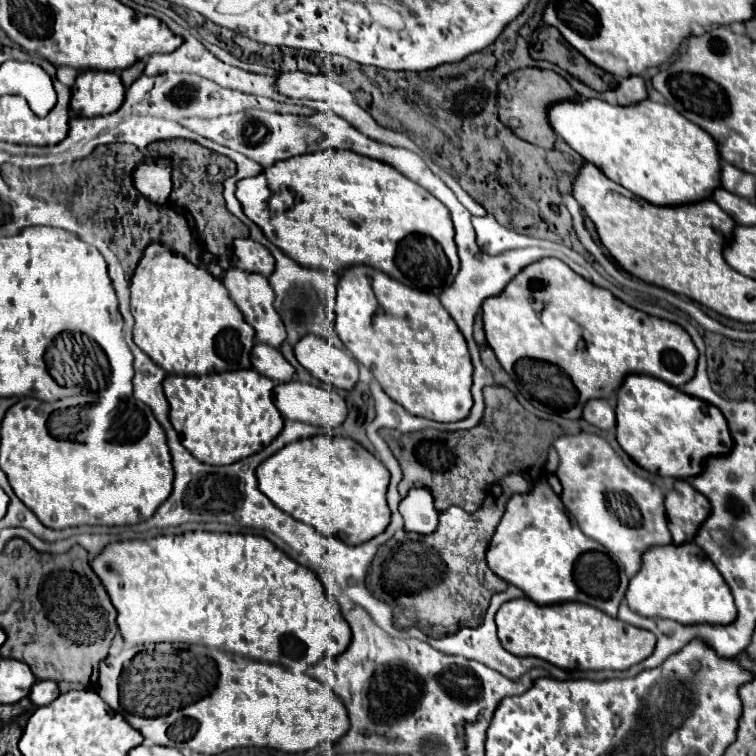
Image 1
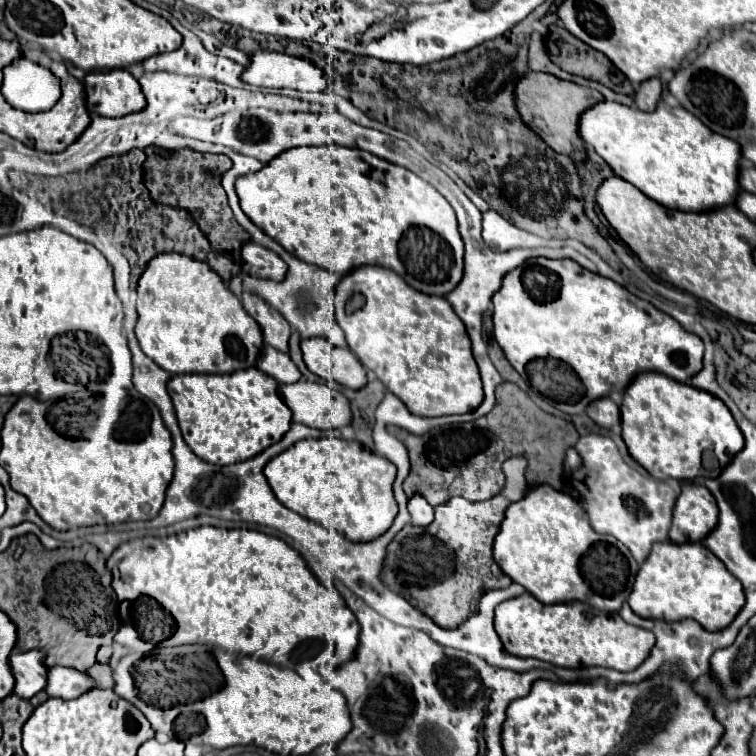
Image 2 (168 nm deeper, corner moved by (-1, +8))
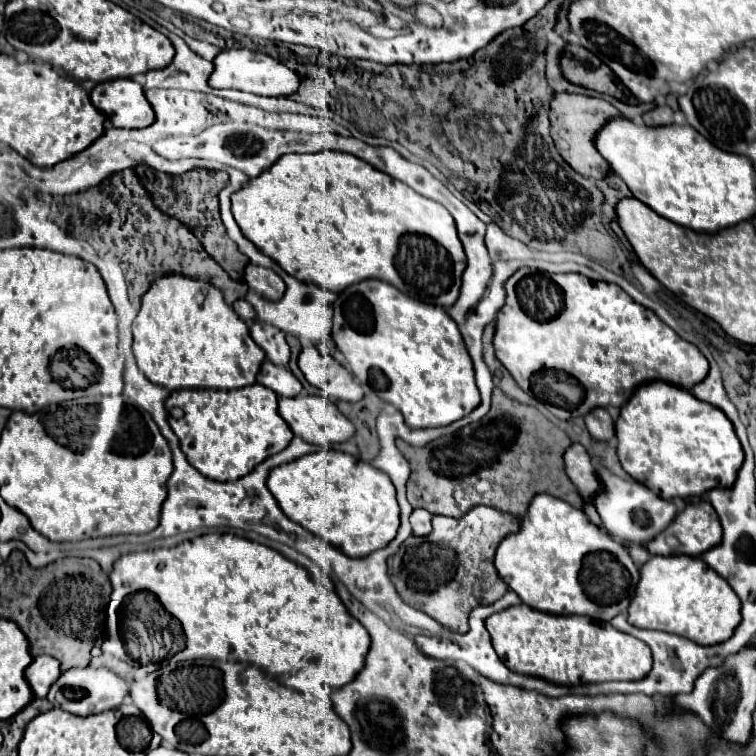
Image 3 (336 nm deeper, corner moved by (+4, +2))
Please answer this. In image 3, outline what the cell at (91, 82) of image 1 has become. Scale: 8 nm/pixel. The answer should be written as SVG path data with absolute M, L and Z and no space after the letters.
M130 78L96 84L90 100L116 128L146 128L154 122L154 110L144 96L144 88Z

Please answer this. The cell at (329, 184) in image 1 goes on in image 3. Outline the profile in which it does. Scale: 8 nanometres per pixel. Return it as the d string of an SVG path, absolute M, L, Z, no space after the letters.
M346 152L284 154L258 178L248 180L240 192L232 194L232 214L240 230L298 280L342 292L360 280L378 278L416 300L444 308L458 298L466 254L450 212Z

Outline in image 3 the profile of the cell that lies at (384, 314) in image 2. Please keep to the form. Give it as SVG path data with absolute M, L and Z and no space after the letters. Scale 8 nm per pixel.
M362 280L338 294L334 302L332 338L350 362L356 380L362 386L370 386L384 402L398 408L410 428L434 428L452 424L480 404L472 360L466 352L456 322L444 308L418 302L396 290L392 284L386 284L384 280Z

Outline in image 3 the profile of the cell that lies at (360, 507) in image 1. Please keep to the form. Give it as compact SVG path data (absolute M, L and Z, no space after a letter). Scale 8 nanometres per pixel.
M326 448L310 452L276 466L268 474L266 486L290 520L322 536L346 556L362 558L384 548L396 536L400 508L390 476L352 454Z

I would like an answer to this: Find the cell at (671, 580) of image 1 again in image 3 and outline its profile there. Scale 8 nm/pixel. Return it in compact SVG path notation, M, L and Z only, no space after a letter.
M652 556L640 568L636 594L628 606L628 622L638 628L664 630L702 646L728 640L740 624L740 598L726 580L708 568L700 556Z

